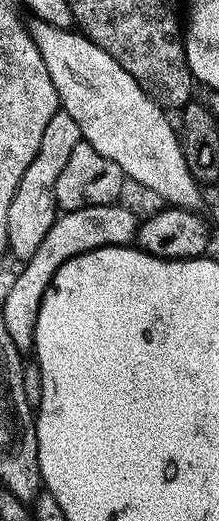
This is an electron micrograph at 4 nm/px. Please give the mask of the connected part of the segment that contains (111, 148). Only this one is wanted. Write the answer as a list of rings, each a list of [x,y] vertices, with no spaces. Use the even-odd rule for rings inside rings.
[[[32,19],[30,34],[40,49],[44,67],[51,77],[58,101],[64,113],[71,115],[81,130],[82,139],[89,142],[96,151],[107,156],[126,174],[126,177],[151,190],[155,195],[167,201],[168,205],[178,209],[198,209],[203,200],[202,189],[192,176],[181,150],[181,143],[174,125],[166,117],[166,111],[160,107],[141,85],[107,52],[103,52],[94,42],[82,33],[73,30],[55,28],[46,21]]]

